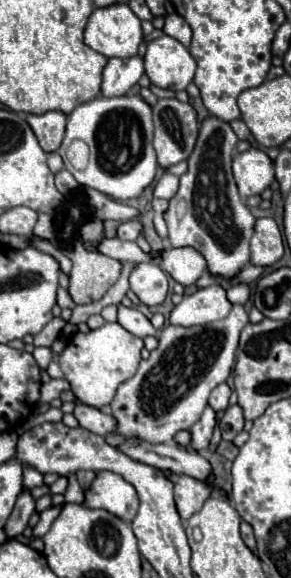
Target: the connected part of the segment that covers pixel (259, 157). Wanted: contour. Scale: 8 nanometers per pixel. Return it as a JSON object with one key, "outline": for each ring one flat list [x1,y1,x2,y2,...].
{"outline":[[254,147,234,155,232,171,238,191,244,199,250,195,260,195,274,181,272,159,262,149]]}

